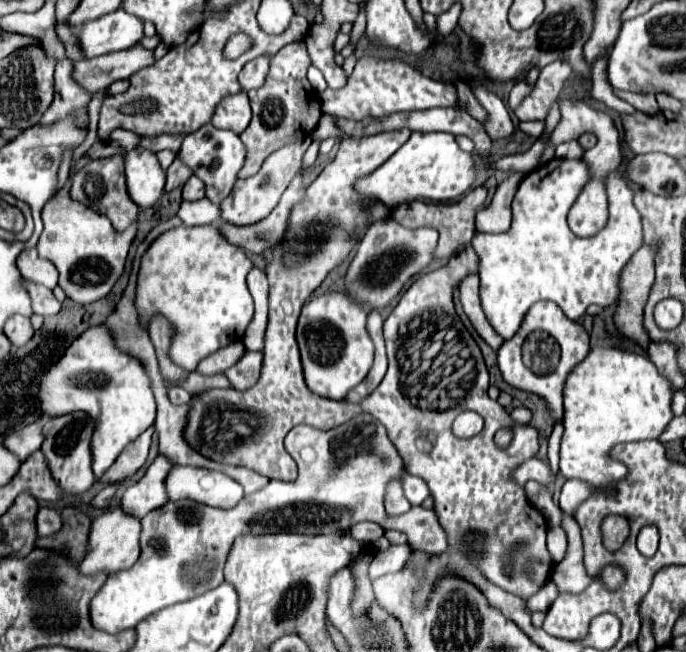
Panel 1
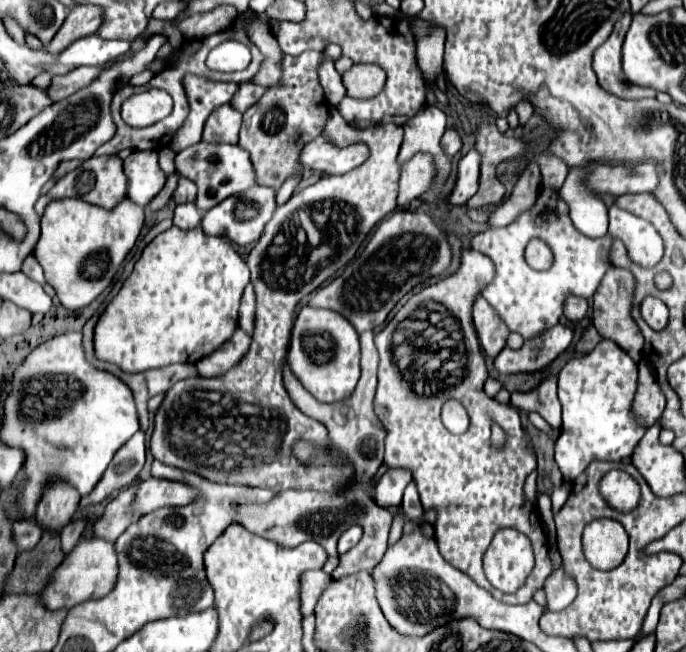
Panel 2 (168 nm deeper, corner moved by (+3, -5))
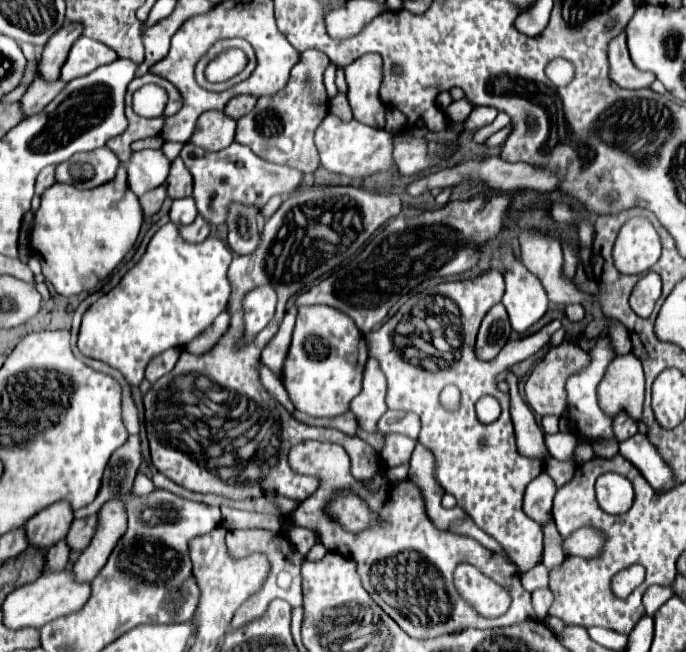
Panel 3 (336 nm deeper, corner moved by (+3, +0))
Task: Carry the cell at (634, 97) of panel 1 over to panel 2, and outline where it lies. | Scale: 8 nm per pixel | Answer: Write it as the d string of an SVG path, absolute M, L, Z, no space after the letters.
M624 12L624 16L614 24L612 34L608 36L608 40L596 48L594 52L594 62L592 68L598 76L598 84L622 98L622 100L638 100L638 98L654 98L656 92L652 88L644 88L644 86L634 86L630 90L630 84L624 80L622 70L620 70L620 50L622 50L622 42L626 36L626 30L630 26L632 20L632 12Z

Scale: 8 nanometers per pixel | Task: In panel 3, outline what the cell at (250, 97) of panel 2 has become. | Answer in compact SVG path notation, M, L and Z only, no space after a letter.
M238 95L238 97L234 97L226 107L224 107L224 113L228 115L228 117L232 117L232 119L240 119L240 117L244 117L248 111L252 111L252 107L256 105L256 97L252 99L252 95Z

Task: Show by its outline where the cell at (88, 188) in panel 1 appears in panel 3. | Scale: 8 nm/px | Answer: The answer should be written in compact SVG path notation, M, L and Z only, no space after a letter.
M106 147L90 153L86 151L60 163L56 167L56 181L74 185L78 189L94 189L102 183L108 183L116 175L118 165L118 157Z

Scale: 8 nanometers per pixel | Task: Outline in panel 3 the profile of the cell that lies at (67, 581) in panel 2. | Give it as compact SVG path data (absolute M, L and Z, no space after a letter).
M60 571L60 573L46 573L46 575L40 575L36 581L24 585L24 587L18 587L16 591L12 591L6 601L2 603L2 615L4 615L4 625L8 629L26 629L26 627L32 627L32 629L40 629L42 625L58 619L58 617L64 617L64 615L70 615L70 613L76 613L80 607L84 607L84 603L88 601L90 597L90 585L80 585L72 579L72 573L70 571Z

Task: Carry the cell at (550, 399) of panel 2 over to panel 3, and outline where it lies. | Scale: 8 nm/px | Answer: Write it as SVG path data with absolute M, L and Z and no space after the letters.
M562 341L558 347L550 349L546 353L546 357L536 365L536 369L532 371L532 375L526 381L526 401L536 415L540 415L540 417L558 415L560 417L564 413L564 409L568 405L568 399L564 395L564 383L568 381L568 375L574 375L576 371L580 371L578 361L582 361L582 367L588 367L588 351L584 351L582 347L578 347L574 343Z

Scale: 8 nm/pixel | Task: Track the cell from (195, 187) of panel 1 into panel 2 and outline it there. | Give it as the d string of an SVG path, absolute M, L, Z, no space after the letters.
M180 176L178 188L176 188L176 192L174 192L174 200L176 200L176 204L194 202L194 200L196 200L196 184L192 184L192 180Z

